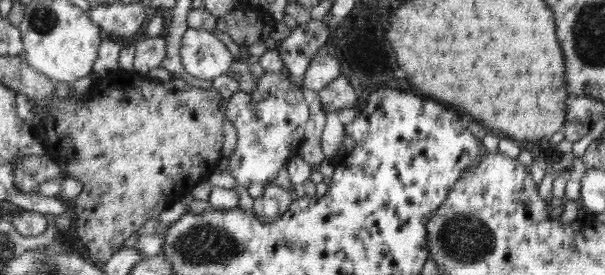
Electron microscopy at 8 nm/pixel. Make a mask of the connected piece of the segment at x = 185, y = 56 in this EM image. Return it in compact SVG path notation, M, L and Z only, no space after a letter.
M188 27L180 45L181 63L188 74L200 80L214 80L228 74L235 49L224 36Z

